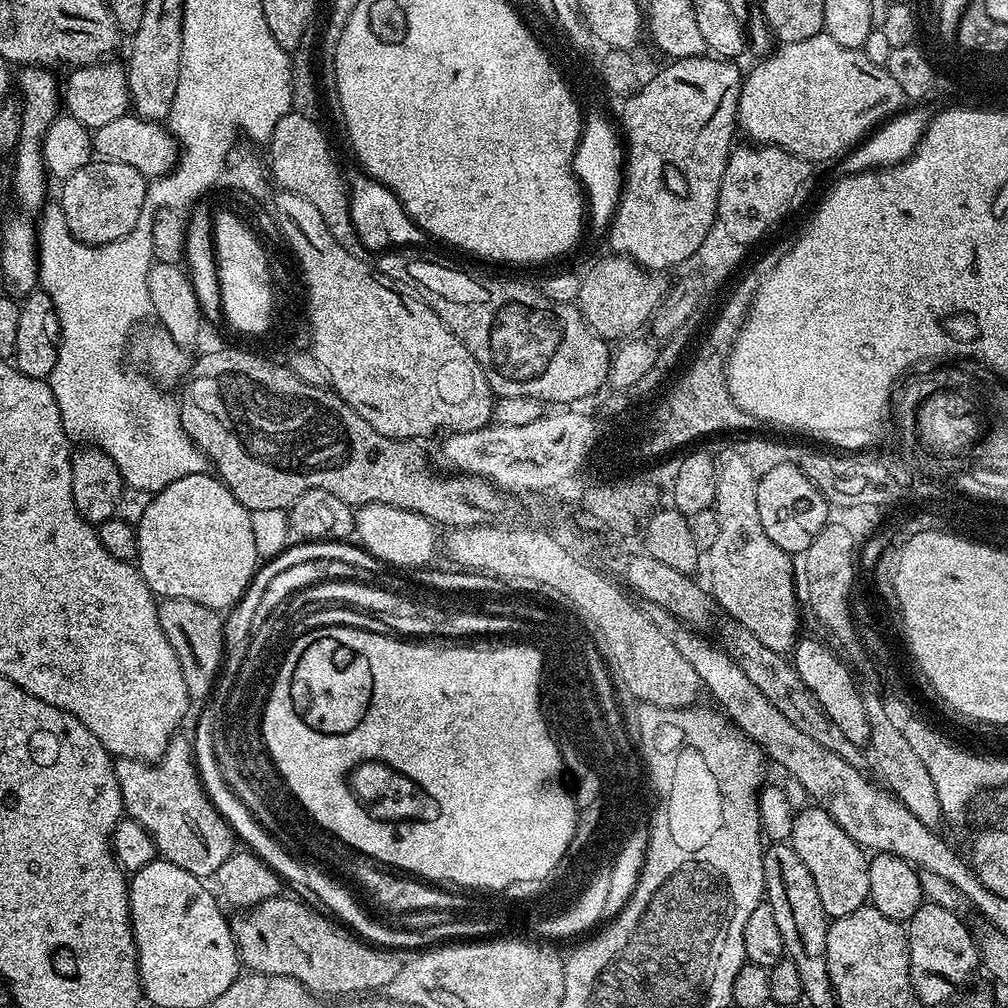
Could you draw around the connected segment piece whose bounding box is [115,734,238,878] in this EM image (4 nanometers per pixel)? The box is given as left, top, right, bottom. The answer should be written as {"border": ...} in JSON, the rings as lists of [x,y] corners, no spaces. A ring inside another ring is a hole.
{"border":[[[177,734],[158,762],[147,764],[120,758],[115,765],[127,819],[138,821],[151,834],[157,853],[190,874],[215,877],[218,866],[237,851],[238,837],[204,789],[196,768],[193,741]]]}

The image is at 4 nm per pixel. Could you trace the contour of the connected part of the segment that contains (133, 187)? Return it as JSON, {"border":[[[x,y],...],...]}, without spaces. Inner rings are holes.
{"border":[[[96,158],[63,180],[59,185],[58,203],[74,238],[84,244],[109,244],[126,238],[126,234],[134,230],[138,218],[145,215],[148,186],[149,181],[134,166]]]}

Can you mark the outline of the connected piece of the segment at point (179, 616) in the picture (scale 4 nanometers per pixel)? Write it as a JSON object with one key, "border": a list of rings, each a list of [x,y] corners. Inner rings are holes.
{"border":[[[173,596],[161,599],[158,604],[158,622],[178,654],[182,666],[182,678],[186,678],[186,690],[193,701],[211,697],[217,677],[225,663],[225,621],[215,608],[207,608],[198,602],[190,602]]]}

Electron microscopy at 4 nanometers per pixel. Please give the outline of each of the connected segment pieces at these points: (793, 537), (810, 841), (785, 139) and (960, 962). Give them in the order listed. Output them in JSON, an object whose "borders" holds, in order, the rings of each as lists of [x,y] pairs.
{"borders":[[[[780,460],[756,481],[758,516],[762,528],[779,549],[792,556],[803,555],[830,520],[830,505],[823,494],[792,460]]],[[[811,807],[802,810],[800,808],[795,813],[790,839],[792,848],[798,854],[798,858],[806,862],[806,868],[814,877],[814,886],[818,886],[818,898],[822,898],[822,910],[826,910],[830,918],[854,914],[854,910],[869,903],[869,857],[865,849],[846,834],[826,809]]],[[[825,31],[820,32],[814,38],[806,38],[806,42],[780,44],[775,51],[763,57],[759,63],[760,65],[749,76],[747,73],[743,77],[740,85],[740,101],[738,102],[738,110],[736,111],[739,131],[741,133],[745,132],[752,139],[749,141],[756,144],[773,144],[776,148],[781,148],[790,154],[799,156],[801,160],[817,162],[816,160],[832,160],[835,156],[837,158],[843,157],[853,145],[863,141],[877,125],[888,120],[893,114],[899,113],[906,104],[906,97],[902,86],[898,86],[898,82],[894,82],[894,78],[888,73],[885,65],[870,62],[870,58],[866,58],[866,54],[859,48],[847,48],[838,42],[834,42],[834,38],[830,38]]],[[[923,903],[920,909],[907,921],[908,953],[910,954],[910,970],[912,971],[912,990],[917,997],[921,996],[928,1004],[944,1004],[952,996],[952,984],[960,984],[972,976],[975,968],[981,967],[980,951],[972,938],[969,925],[959,920],[956,912],[946,910],[937,904]]]]}

